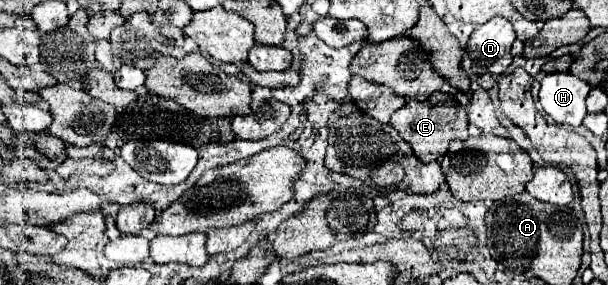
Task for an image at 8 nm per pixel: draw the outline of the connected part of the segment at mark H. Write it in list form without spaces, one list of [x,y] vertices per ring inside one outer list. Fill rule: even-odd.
[[[547,73],[541,81],[539,101],[553,121],[579,127],[585,111],[585,99],[591,85],[571,73]]]

